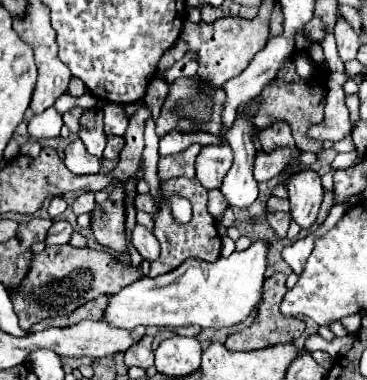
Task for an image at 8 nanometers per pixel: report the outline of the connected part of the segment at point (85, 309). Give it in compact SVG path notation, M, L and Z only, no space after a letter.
M102 294L100 298L94 298L92 302L80 306L78 310L74 310L68 316L58 316L58 318L50 318L50 320L38 322L34 326L34 330L44 330L48 326L72 326L72 324L76 324L80 320L102 320L104 318L104 310L108 306L108 300L110 300L110 296Z

